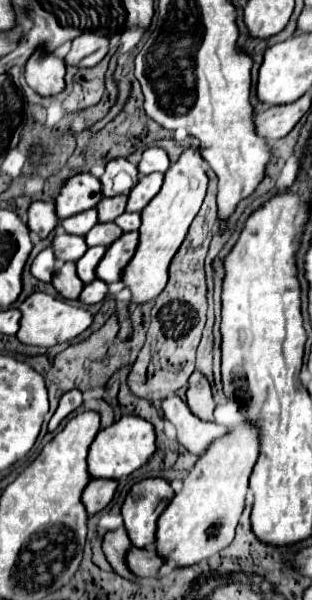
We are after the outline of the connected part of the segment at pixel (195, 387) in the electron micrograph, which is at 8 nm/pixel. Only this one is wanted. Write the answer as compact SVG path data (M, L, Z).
M195 370L189 376L189 388L187 388L187 406L189 410L199 416L201 420L211 422L213 420L213 410L215 410L215 402L211 396L211 386L207 382L207 378Z

